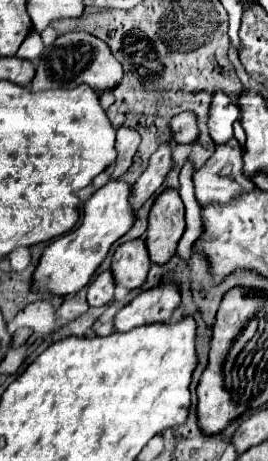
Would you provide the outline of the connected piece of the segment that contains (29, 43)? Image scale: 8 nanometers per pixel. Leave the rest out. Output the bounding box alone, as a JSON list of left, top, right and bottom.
[17,30,45,60]

